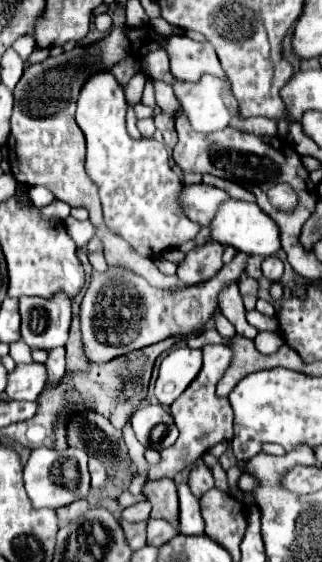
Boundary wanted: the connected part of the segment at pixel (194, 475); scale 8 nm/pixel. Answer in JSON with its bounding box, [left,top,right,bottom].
[187,464,213,498]

